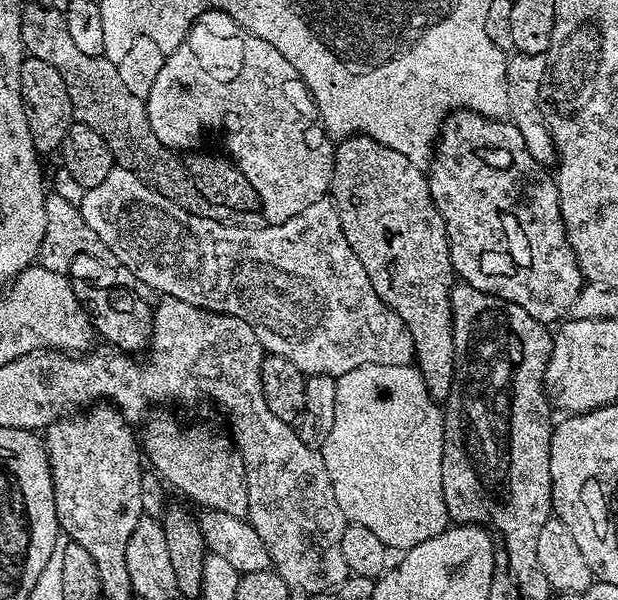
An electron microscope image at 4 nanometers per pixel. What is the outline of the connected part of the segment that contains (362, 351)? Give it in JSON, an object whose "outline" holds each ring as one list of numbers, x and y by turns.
{"outline":[[118,166,112,167,105,182,86,189,82,195,83,201,78,201,77,207,85,220,85,226,89,226,89,230,93,230,93,234,97,234,97,238,101,238,101,242,105,242,113,260,115,256,116,262,133,279,140,280,145,287,159,292,160,297,172,296,198,308,207,308,211,312,221,312,225,316,241,318,241,322,248,324,253,330,253,334,257,334,264,353,280,356,293,362,306,377,333,376,338,378,341,374,349,374,349,370,357,370,357,366,366,364,369,366,405,366,411,364,415,359,415,347,409,330,401,322,399,315,389,306,385,306,385,302,381,302,381,298,377,298,377,290,373,290,373,286,369,282,369,274,365,274,365,266,361,266,361,258,357,258,357,254,353,254,349,242,345,242,345,234,341,230,341,220,330,199,324,198,313,202,313,206,301,210,301,214,289,218,289,222,284,224,264,223,263,228,242,228,239,224,222,224,221,221,215,220,216,218,211,216,189,214,185,210,181,210,181,206,169,202,169,198,154,192,145,181,137,178,137,174]]}

